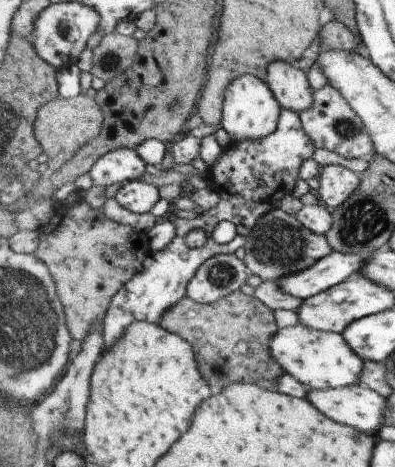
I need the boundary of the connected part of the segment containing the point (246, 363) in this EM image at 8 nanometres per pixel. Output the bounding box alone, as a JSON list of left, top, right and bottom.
[160,291,286,391]

